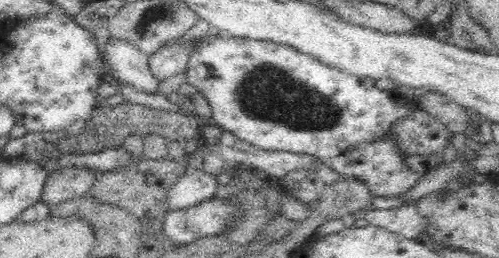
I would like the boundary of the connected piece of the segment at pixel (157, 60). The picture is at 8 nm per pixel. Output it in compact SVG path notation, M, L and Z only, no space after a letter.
M192 39L179 46L161 47L155 54L148 57L151 74L158 82L181 74L185 70L191 52L193 52Z

